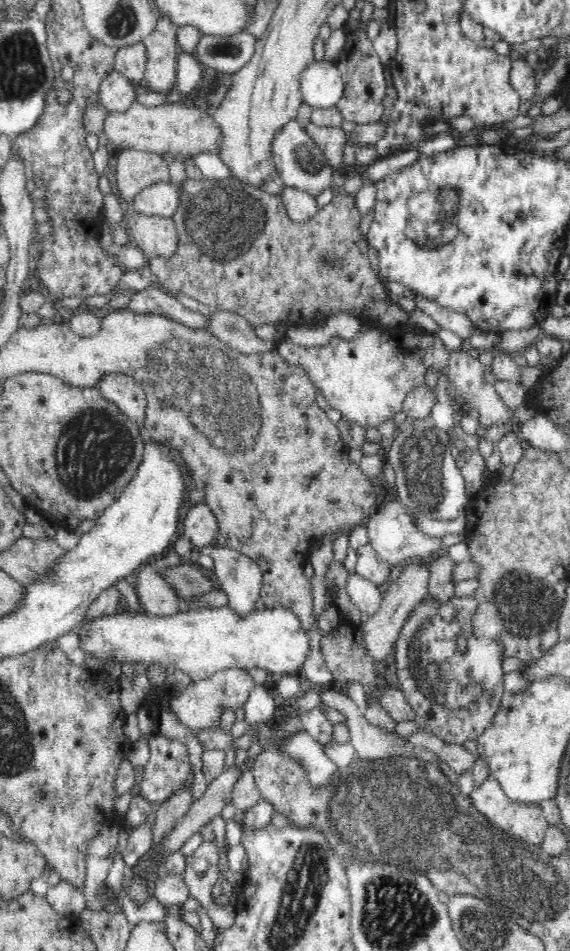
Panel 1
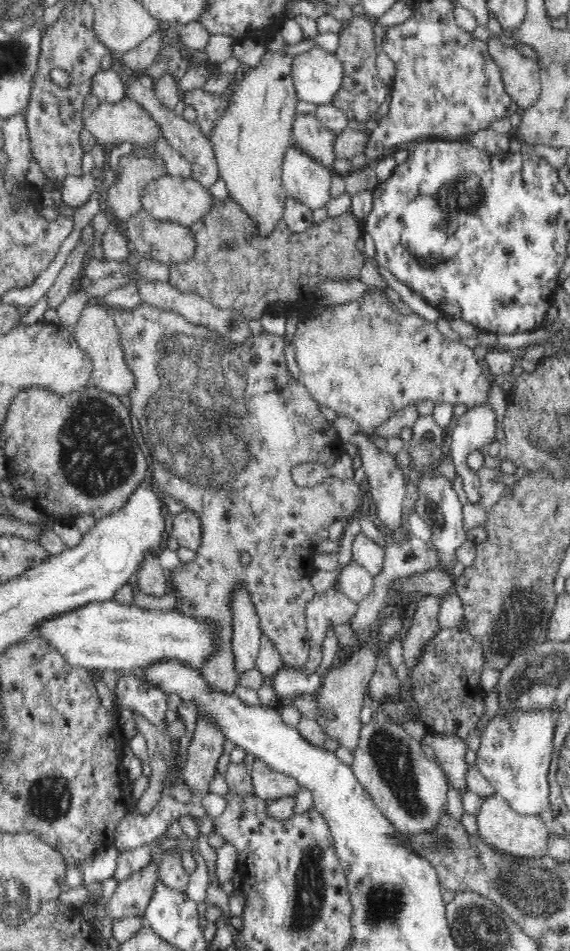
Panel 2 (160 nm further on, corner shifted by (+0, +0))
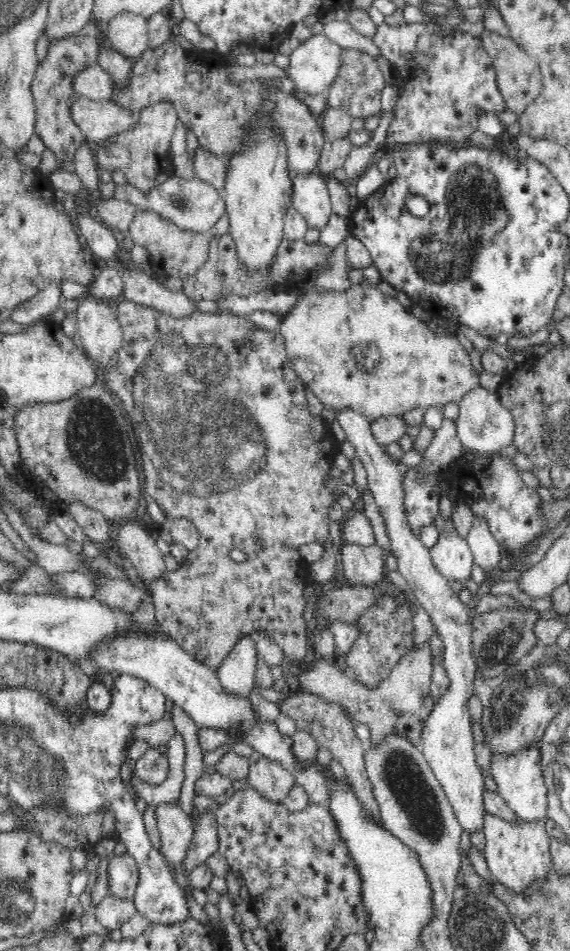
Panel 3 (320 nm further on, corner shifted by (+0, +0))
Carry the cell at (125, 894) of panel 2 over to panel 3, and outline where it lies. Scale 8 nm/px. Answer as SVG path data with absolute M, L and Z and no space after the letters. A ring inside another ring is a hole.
M108 894L96 906L95 918L100 926L111 932L117 932L135 912L136 908L132 899L122 900Z

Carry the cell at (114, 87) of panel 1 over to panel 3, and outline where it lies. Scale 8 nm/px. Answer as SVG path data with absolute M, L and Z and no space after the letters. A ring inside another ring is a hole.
M98 64L84 66L74 74L75 94L84 95L94 100L110 99L114 82L112 77Z

